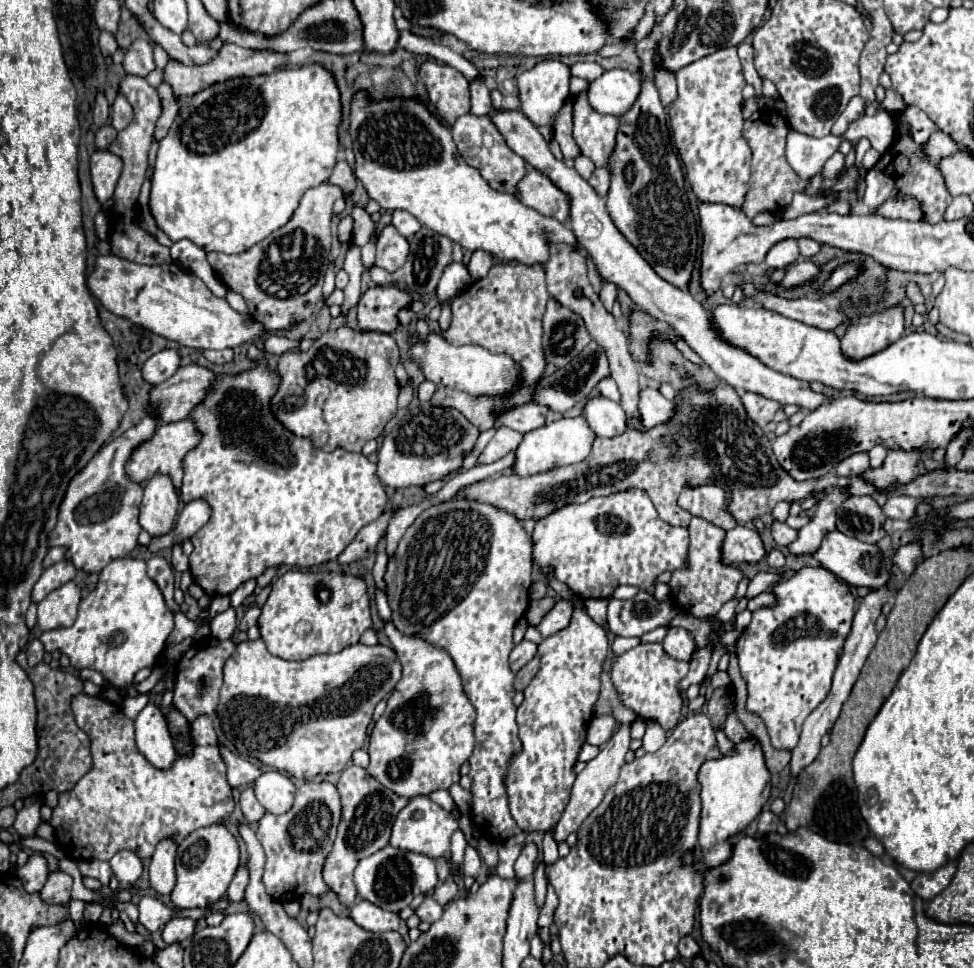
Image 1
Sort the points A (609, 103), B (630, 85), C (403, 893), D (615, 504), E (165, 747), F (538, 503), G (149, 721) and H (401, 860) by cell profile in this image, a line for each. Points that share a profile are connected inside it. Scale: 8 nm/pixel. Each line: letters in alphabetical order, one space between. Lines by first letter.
A B
C H
D
E G
F

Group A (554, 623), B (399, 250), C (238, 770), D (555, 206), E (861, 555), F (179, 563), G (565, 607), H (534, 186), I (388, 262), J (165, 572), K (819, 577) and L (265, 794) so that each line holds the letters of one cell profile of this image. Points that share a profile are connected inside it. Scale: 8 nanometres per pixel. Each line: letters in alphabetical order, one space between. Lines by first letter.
A G
B I
C
D H
E
F
J
K
L

